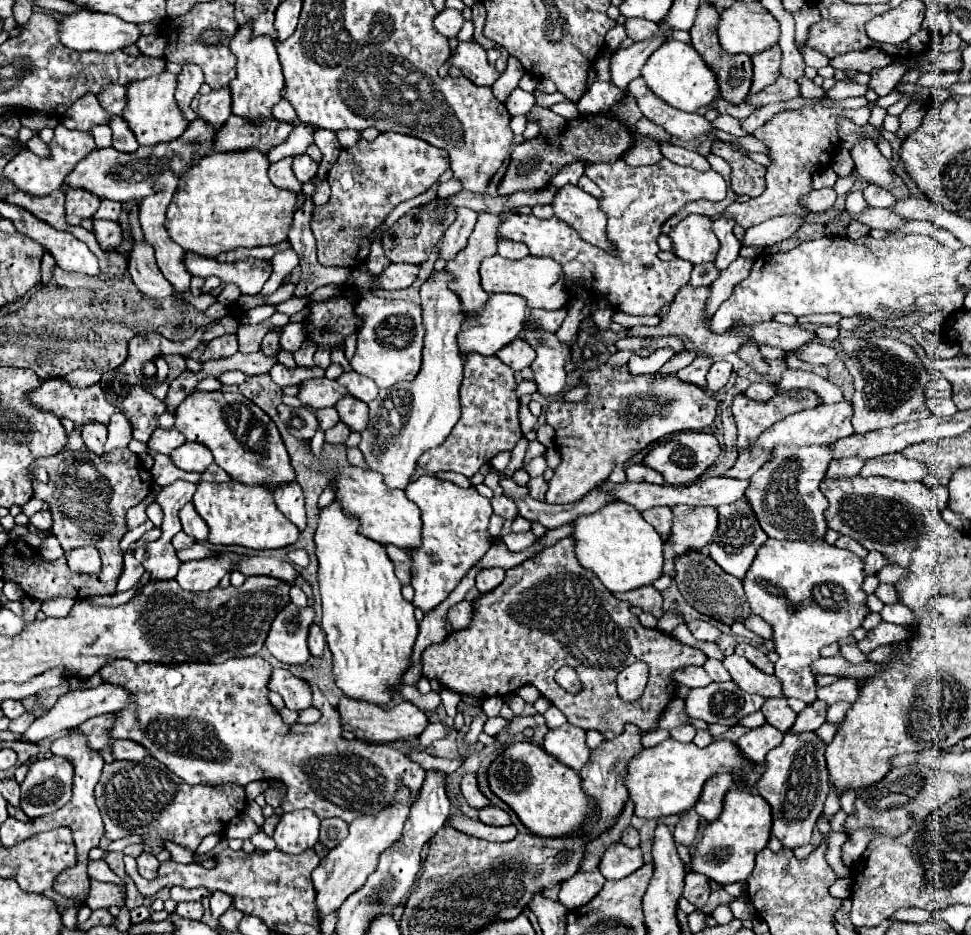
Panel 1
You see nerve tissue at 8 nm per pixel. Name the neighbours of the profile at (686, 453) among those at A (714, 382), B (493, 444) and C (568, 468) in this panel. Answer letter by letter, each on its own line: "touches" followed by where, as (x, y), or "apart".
A: apart
B: apart
C: touches (681, 431)

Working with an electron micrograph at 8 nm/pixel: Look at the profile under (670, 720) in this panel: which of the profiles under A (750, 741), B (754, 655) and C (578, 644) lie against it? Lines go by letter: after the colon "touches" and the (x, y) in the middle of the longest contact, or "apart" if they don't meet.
A: apart
B: apart
C: touches (661, 712)

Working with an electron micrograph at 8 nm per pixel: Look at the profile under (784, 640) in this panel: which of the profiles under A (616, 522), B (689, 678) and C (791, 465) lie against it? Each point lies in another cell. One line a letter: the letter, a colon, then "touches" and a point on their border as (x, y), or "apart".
A: apart
B: apart
C: touches (795, 539)

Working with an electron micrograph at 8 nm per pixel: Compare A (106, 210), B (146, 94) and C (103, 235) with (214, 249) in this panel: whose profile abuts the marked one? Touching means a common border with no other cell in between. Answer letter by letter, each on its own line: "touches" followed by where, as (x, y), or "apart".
A: apart
B: apart
C: apart

